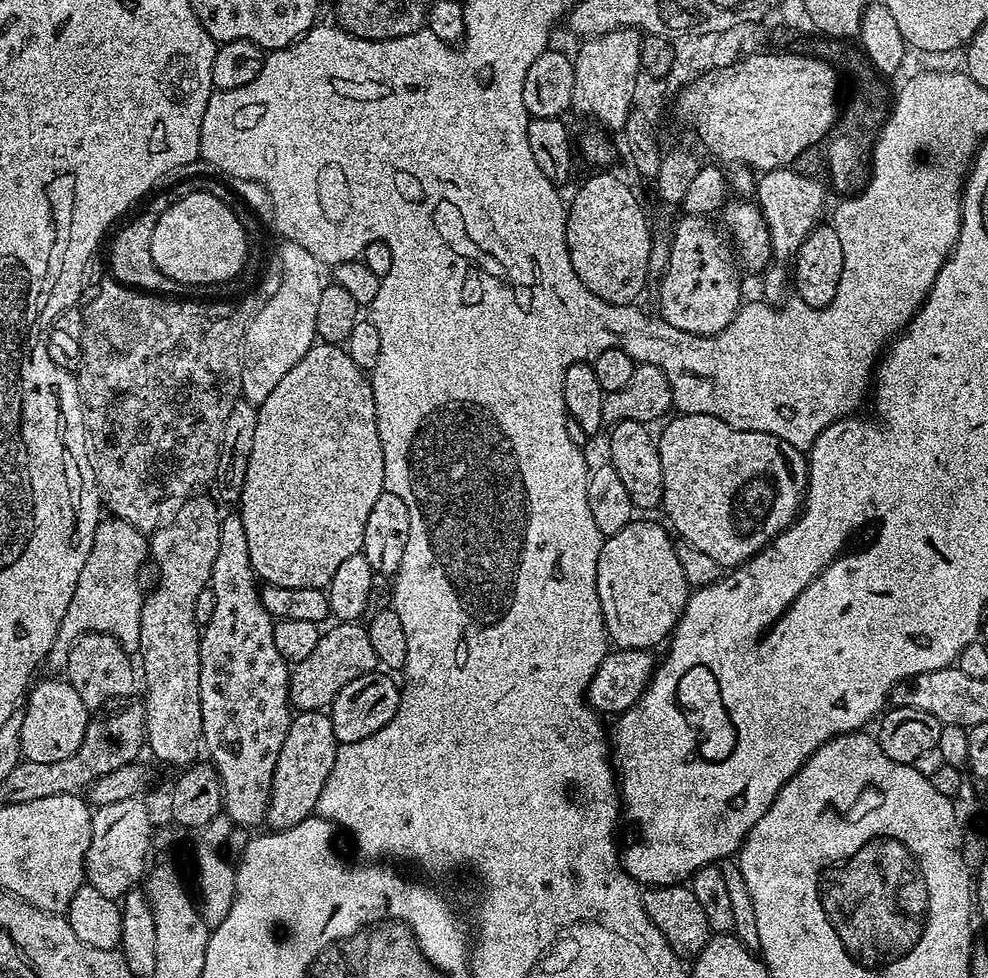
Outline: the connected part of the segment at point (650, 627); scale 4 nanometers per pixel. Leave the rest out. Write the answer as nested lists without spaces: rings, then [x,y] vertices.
[[[633,518],[629,524],[622,526],[622,530],[618,530],[618,534],[605,539],[598,554],[596,571],[598,602],[602,606],[602,618],[611,643],[616,648],[652,650],[655,649],[655,644],[663,645],[671,637],[688,601],[690,589],[686,582],[686,574],[682,574],[682,566],[678,563],[676,544],[669,529],[661,524],[655,524],[652,520]]]

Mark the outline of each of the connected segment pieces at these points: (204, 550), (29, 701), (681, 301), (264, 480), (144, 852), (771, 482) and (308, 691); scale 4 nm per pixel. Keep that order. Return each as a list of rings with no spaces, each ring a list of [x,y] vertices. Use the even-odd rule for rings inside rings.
[[[197,494],[184,501],[184,505],[178,510],[178,514],[174,514],[174,518],[166,526],[162,526],[158,531],[151,533],[150,536],[150,560],[156,563],[158,568],[158,582],[153,588],[152,592],[145,595],[142,608],[141,629],[139,630],[139,657],[142,658],[142,666],[140,670],[142,673],[142,686],[146,688],[142,703],[144,705],[144,730],[145,730],[145,743],[148,750],[152,750],[153,754],[160,760],[178,766],[177,768],[185,768],[194,764],[197,761],[198,752],[202,750],[203,736],[202,732],[202,708],[201,708],[201,644],[200,633],[201,627],[197,618],[196,600],[202,590],[209,587],[212,578],[214,560],[218,553],[219,544],[219,530],[220,522],[222,519],[221,509],[218,507],[217,501],[211,495],[204,496],[205,494]]]
[[[67,679],[44,680],[27,693],[22,704],[20,716],[20,755],[30,762],[62,762],[62,758],[70,758],[78,746],[82,746],[82,738],[88,729],[90,709],[78,698],[78,690],[69,684]]]
[[[684,214],[681,217],[676,224],[676,229],[671,229],[670,232],[672,257],[666,274],[660,279],[658,285],[658,291],[660,291],[658,312],[662,319],[670,322],[670,326],[678,326],[678,330],[686,330],[695,336],[713,336],[728,326],[740,310],[741,269],[738,267],[738,260],[734,255],[734,248],[729,237],[719,227],[716,229],[707,215]]]
[[[317,342],[298,361],[294,370],[290,370],[290,374],[286,374],[286,378],[282,378],[282,382],[278,382],[278,386],[274,386],[274,390],[270,390],[270,398],[266,398],[266,402],[259,404],[256,413],[258,414],[258,427],[254,429],[254,450],[250,450],[250,462],[246,466],[246,482],[242,486],[238,505],[238,513],[246,528],[252,568],[264,584],[327,589],[338,566],[342,566],[342,562],[346,562],[346,558],[361,555],[366,534],[366,518],[370,518],[370,510],[374,507],[374,502],[378,502],[378,498],[386,490],[384,486],[384,451],[378,434],[372,381],[366,375],[365,369],[354,366],[354,358],[350,358],[347,347]]]
[[[143,799],[110,802],[110,806],[95,809],[90,826],[90,846],[84,859],[84,879],[106,898],[123,901],[126,893],[133,891],[136,884],[145,879],[148,852],[153,851],[152,831],[154,820],[143,804]],[[144,867],[145,872],[144,872]]]
[[[676,414],[668,422],[658,432],[658,443],[664,487],[662,512],[668,515],[671,531],[677,537],[680,535],[683,543],[702,550],[702,554],[714,558],[721,566],[745,564],[775,536],[785,532],[801,511],[804,493],[808,491],[805,453],[774,434],[731,428],[710,414]]]
[[[345,621],[334,624],[330,630],[325,629],[314,646],[314,651],[309,657],[295,661],[288,678],[288,698],[293,709],[301,711],[321,711],[327,709],[332,700],[337,696],[338,690],[346,686],[346,683],[360,678],[362,674],[377,671],[379,660],[371,645],[369,632],[365,625],[358,622]]]

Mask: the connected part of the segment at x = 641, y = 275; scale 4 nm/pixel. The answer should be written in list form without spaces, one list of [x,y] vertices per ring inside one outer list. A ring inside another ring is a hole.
[[[612,170],[597,171],[597,176],[584,180],[580,189],[567,201],[566,246],[570,254],[570,266],[578,274],[582,287],[590,294],[598,294],[607,304],[636,304],[644,288],[649,287],[648,263],[652,249],[652,228],[644,217],[640,200],[615,176]]]

